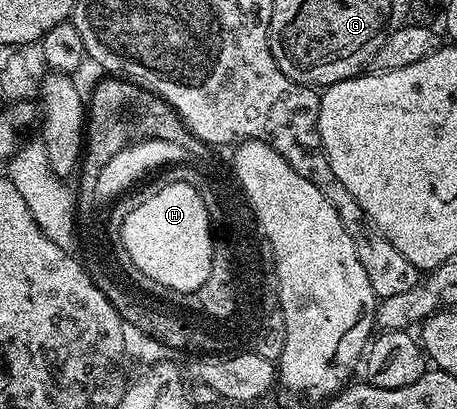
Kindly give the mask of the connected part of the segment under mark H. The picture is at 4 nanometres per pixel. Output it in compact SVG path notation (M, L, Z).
M188 180L170 182L166 188L155 189L145 202L138 204L138 208L126 216L118 242L124 245L133 267L181 296L195 295L208 282L213 249L212 222L206 204Z

